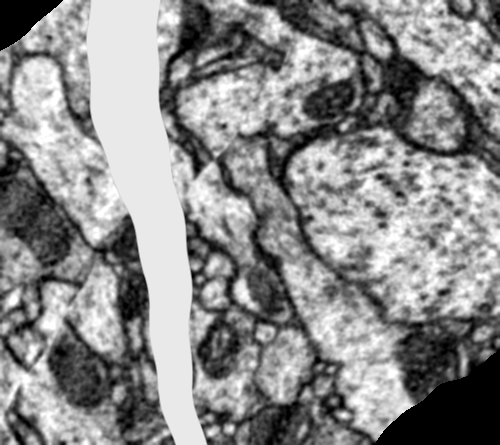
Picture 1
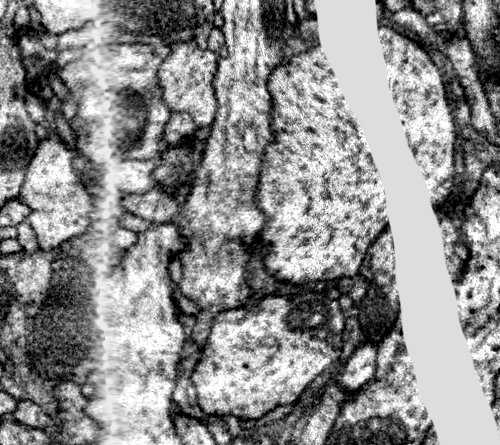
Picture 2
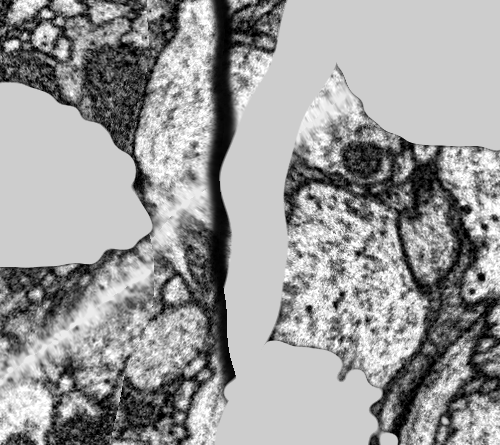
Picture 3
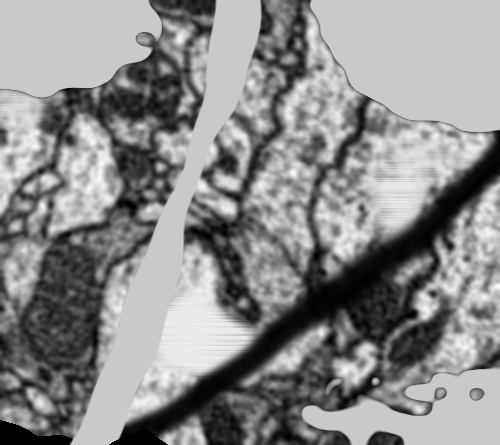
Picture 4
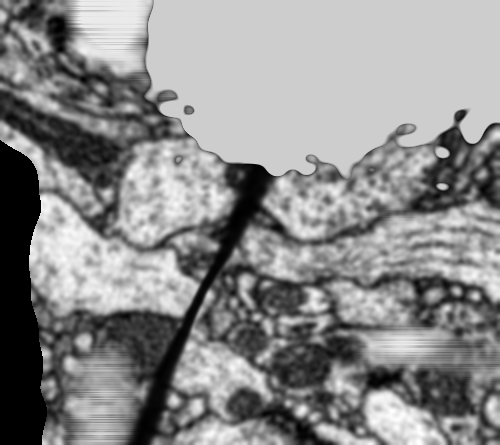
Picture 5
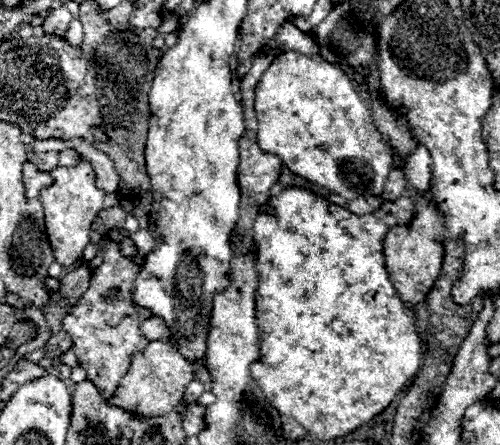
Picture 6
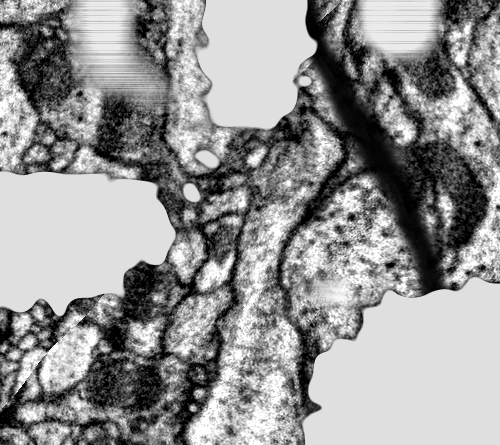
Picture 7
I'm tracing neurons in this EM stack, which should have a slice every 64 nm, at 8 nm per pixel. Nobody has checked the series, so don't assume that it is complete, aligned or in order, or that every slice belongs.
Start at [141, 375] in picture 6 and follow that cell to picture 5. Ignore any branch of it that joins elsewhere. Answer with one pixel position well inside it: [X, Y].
[385, 305]

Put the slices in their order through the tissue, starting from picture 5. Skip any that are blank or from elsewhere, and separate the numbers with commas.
5, 7, 4, 2, 1, 3, 6

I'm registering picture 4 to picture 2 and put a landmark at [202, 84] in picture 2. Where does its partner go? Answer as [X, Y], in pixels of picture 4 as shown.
[266, 92]

